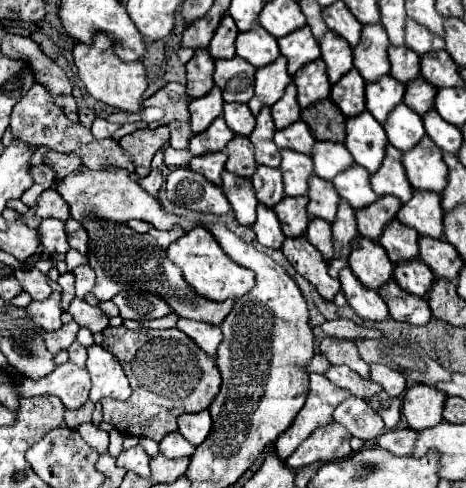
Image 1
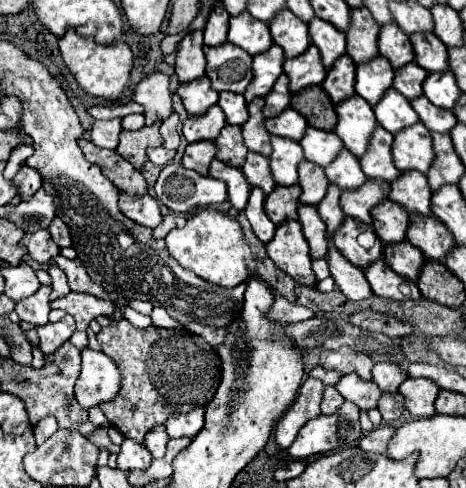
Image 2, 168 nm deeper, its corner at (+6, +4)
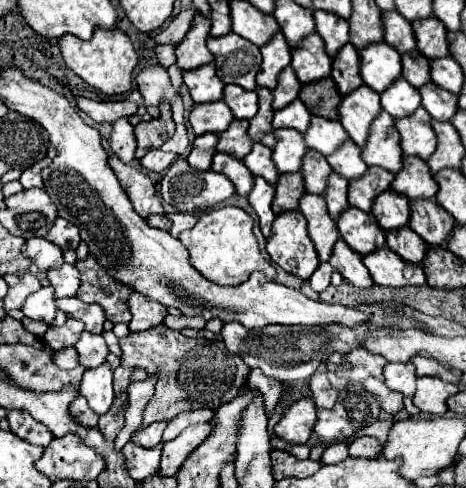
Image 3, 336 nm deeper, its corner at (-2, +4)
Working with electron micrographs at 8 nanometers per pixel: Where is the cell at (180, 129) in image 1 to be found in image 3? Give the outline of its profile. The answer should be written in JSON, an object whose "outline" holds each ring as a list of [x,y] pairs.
{"outline":[[[176,124],[176,132],[174,136],[162,144],[162,148],[166,152],[176,152],[176,154],[182,154],[186,148],[188,148],[188,134],[186,134],[186,126],[184,124]]]}

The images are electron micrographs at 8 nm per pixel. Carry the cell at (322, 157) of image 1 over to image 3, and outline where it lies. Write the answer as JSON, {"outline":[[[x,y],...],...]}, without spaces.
{"outline":[[[312,116],[310,126],[304,132],[306,146],[316,150],[316,152],[320,152],[322,156],[330,156],[346,140],[348,140],[348,132],[342,130],[340,122],[324,120],[320,116]]]}

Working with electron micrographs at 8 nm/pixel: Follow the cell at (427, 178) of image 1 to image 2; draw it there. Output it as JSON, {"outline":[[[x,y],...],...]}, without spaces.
{"outline":[[[416,122],[400,130],[398,134],[394,134],[392,154],[394,154],[394,164],[398,166],[398,170],[402,172],[418,170],[426,174],[434,160],[430,130],[422,122]]]}

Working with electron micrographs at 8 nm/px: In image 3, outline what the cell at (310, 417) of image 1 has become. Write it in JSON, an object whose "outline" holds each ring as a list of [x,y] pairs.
{"outline":[[[312,396],[300,398],[286,410],[282,420],[274,426],[276,436],[286,440],[288,444],[306,444],[316,426],[316,410],[318,408],[312,402]]]}

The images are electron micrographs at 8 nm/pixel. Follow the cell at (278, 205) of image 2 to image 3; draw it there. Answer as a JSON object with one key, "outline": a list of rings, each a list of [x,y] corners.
{"outline":[[[300,172],[280,174],[276,184],[276,196],[272,202],[274,214],[284,214],[290,210],[298,210],[298,200],[304,194],[304,180]]]}

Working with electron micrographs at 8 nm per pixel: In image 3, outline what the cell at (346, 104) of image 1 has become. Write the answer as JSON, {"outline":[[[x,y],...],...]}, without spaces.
{"outline":[[[346,44],[332,60],[332,78],[342,96],[356,90],[362,84],[360,78],[360,56],[352,44]]]}

